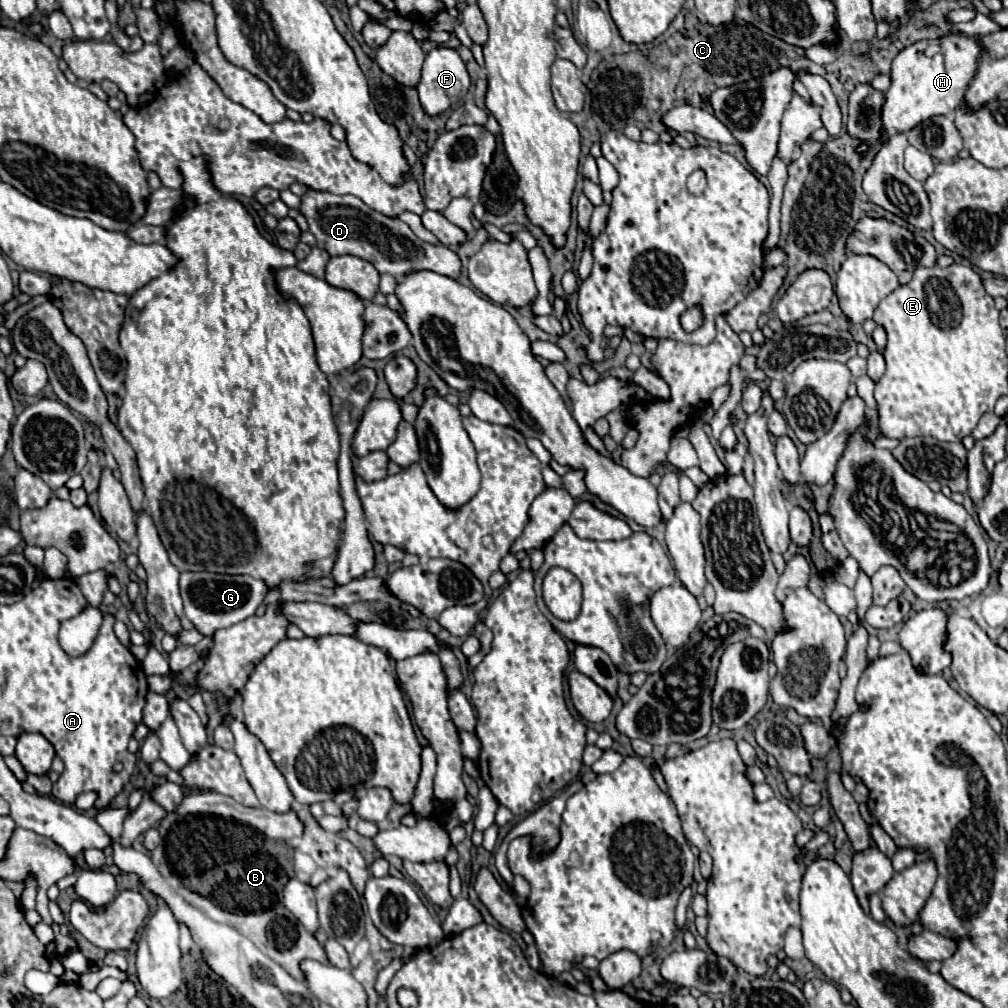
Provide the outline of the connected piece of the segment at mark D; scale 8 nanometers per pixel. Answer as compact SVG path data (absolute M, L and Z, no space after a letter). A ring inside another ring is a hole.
M308 189L302 195L300 211L306 217L318 247L326 249L330 255L356 255L370 261L380 273L394 275L396 279L414 271L434 271L452 279L460 275L460 259L452 249L420 241L404 221L370 209L354 195L334 195L328 191Z

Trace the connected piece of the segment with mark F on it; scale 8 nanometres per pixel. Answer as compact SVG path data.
M438 45L436 49L432 49L424 59L422 79L416 89L420 93L420 103L422 103L424 111L432 117L446 111L454 101L460 101L470 89L470 77L468 77L468 69L466 69L462 57L458 55L458 51L444 47L444 45Z

